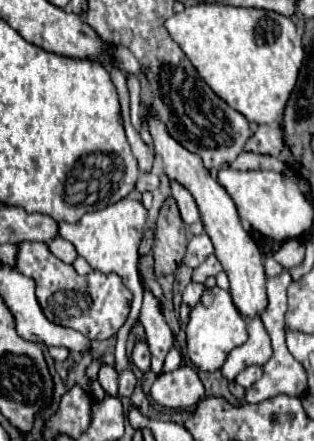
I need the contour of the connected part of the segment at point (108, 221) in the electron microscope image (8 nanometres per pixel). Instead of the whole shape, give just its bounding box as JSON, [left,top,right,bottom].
[59,199,147,347]

